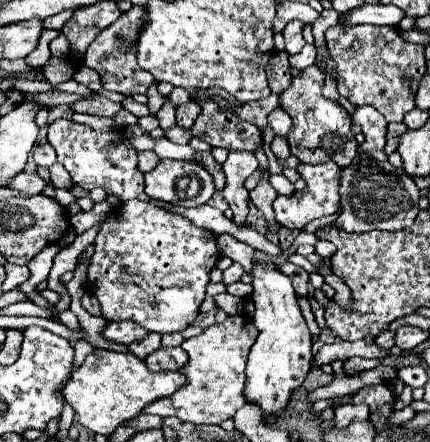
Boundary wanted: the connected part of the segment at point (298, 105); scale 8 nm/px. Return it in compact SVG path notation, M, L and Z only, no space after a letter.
M313 64L299 76L295 76L289 88L281 92L279 106L293 120L291 132L287 132L287 144L291 148L291 154L297 156L303 164L321 164L333 160L335 164L339 164L339 168L347 168L357 154L357 142L351 132L351 116L337 102L321 96L323 77L322 71Z

